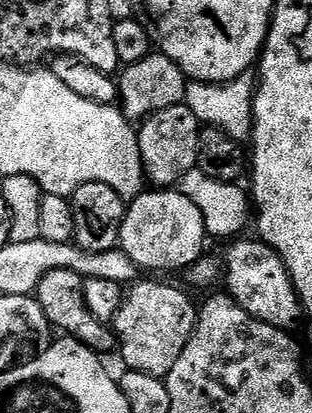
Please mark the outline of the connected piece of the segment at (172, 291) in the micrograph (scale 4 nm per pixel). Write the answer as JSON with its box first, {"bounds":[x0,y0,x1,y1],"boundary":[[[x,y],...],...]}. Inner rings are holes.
{"bounds":[114,281,197,379],"boundary":[[[137,281],[127,288],[124,303],[118,309],[114,320],[114,334],[118,344],[118,355],[124,358],[124,367],[129,371],[150,373],[154,377],[164,379],[174,369],[178,357],[182,357],[182,349],[190,341],[196,328],[197,304],[192,304],[192,299],[187,295],[187,290],[179,291],[168,283],[144,283]]]}

